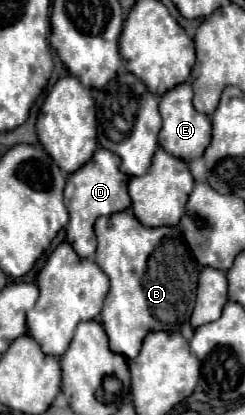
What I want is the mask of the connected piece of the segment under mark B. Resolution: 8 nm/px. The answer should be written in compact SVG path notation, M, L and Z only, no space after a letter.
M131 208L101 216L95 222L95 234L99 240L95 262L111 280L99 322L109 336L111 350L133 360L149 332L181 332L189 322L195 306L199 266L179 228L141 226Z

